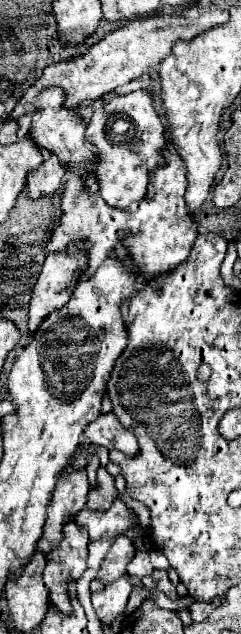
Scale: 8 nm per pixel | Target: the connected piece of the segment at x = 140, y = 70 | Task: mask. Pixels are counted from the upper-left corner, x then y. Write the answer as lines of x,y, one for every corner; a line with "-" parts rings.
152,16
146,20
132,20
126,26
110,32
104,40
96,42
84,54
44,68
42,76
28,88
28,92
42,92
50,86
60,86
66,94
64,108
78,108
82,102
110,94
118,86
124,86
130,80
140,78
144,72
154,70
172,52
178,32
180,26
176,26
176,16

